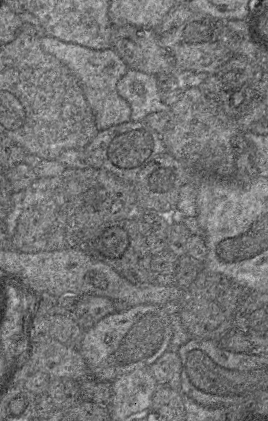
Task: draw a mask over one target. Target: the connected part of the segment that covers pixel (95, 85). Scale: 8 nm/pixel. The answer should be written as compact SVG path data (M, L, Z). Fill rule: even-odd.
M48 34L40 38L40 44L45 52L58 58L76 76L93 112L99 131L130 121L131 107L117 91L117 83L126 74L129 67L113 48L94 50Z

